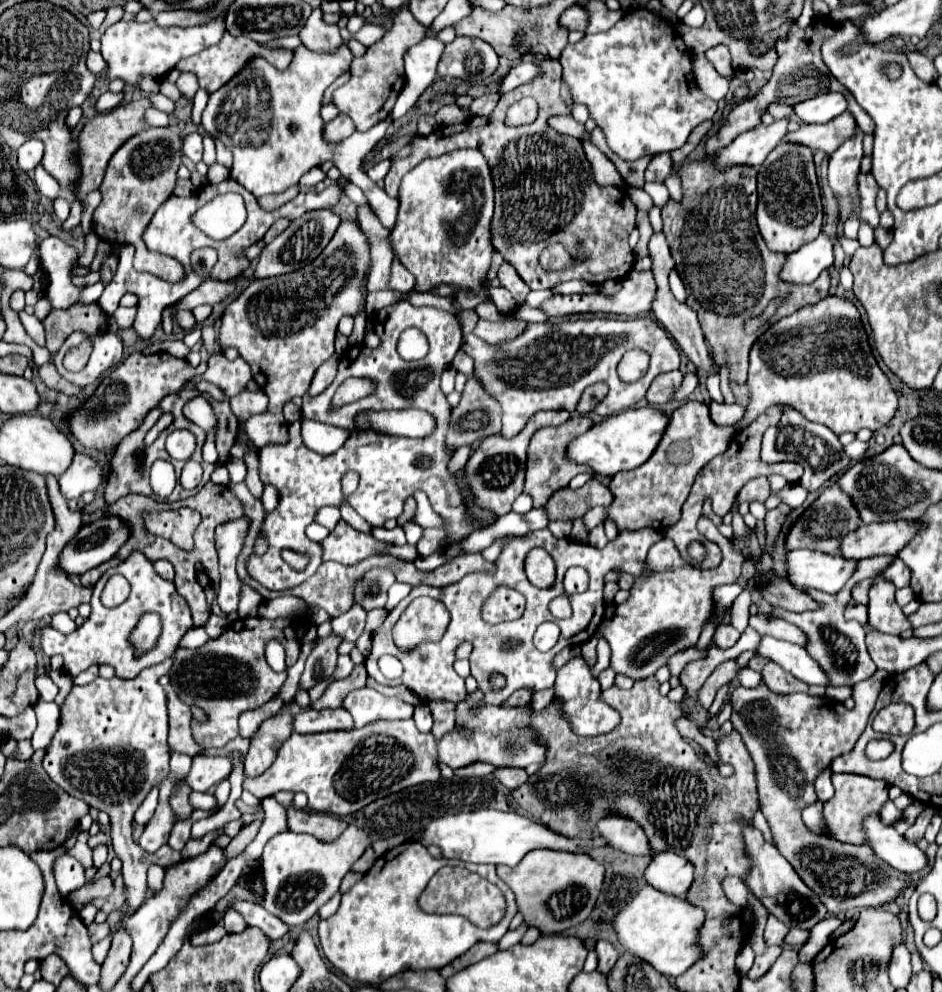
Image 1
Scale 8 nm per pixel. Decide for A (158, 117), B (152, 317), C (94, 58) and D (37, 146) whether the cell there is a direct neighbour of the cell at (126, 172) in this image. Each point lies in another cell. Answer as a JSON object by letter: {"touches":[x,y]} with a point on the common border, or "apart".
{"A":{"touches":[161,127]},"B":{"touches":[149,271]},"C":"apart","D":"apart"}

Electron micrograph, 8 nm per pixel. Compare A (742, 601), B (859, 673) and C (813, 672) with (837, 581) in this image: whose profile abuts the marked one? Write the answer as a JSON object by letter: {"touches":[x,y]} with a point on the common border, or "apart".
{"A":"apart","B":{"touches":[839,589]},"C":"apart"}

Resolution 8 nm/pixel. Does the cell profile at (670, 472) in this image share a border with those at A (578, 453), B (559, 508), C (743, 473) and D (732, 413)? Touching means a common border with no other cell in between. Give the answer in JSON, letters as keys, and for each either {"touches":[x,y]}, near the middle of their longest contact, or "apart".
{"A":{"touches":[651,453]},"B":{"touches":[602,505]},"C":{"touches":[694,480]},"D":{"touches":[714,421]}}

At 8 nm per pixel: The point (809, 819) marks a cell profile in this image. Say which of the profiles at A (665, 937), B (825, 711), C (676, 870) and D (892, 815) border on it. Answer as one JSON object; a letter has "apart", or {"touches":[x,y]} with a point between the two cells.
{"A":"apart","B":{"touches":[807,827]},"C":"apart","D":"apart"}

